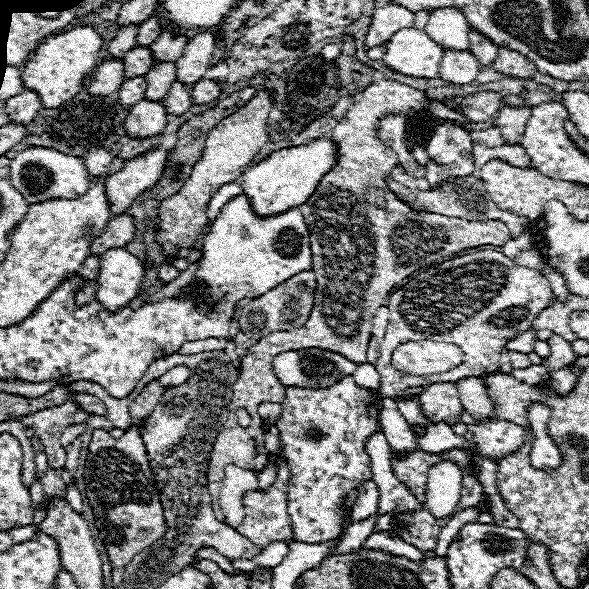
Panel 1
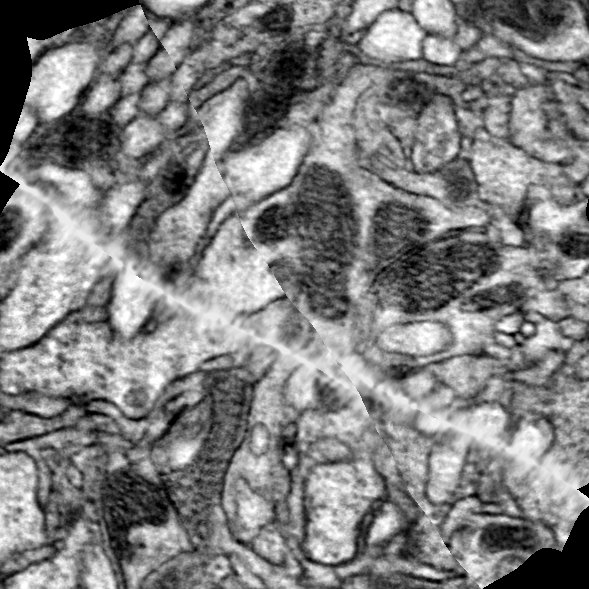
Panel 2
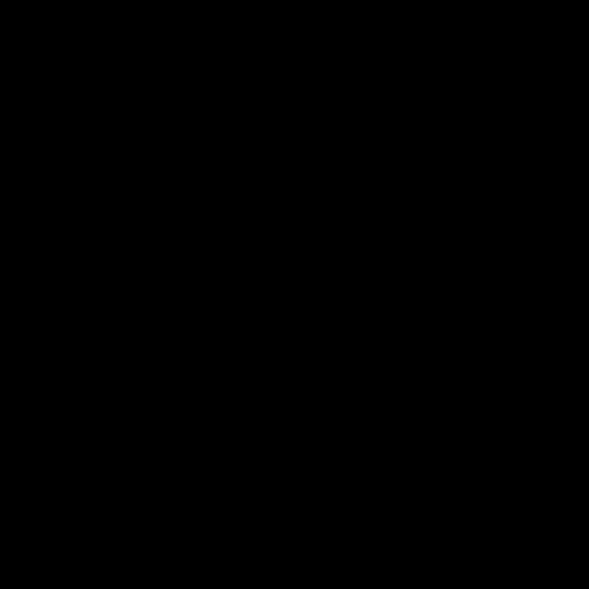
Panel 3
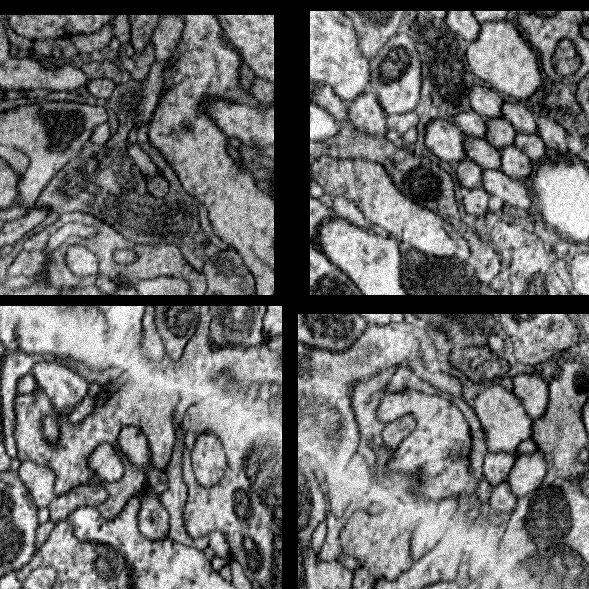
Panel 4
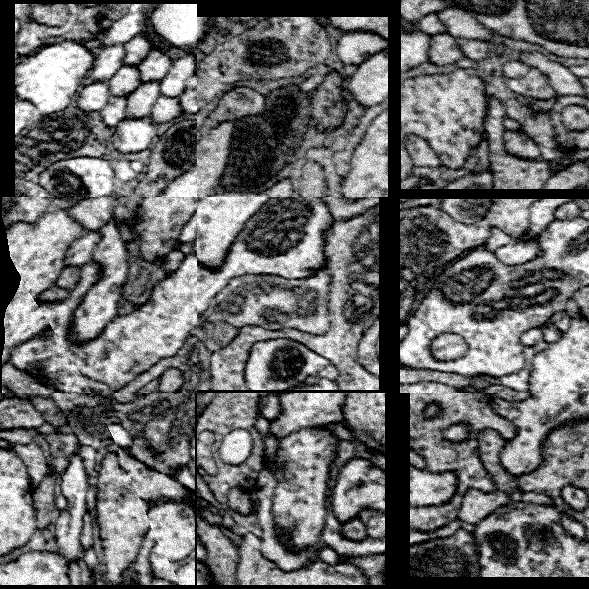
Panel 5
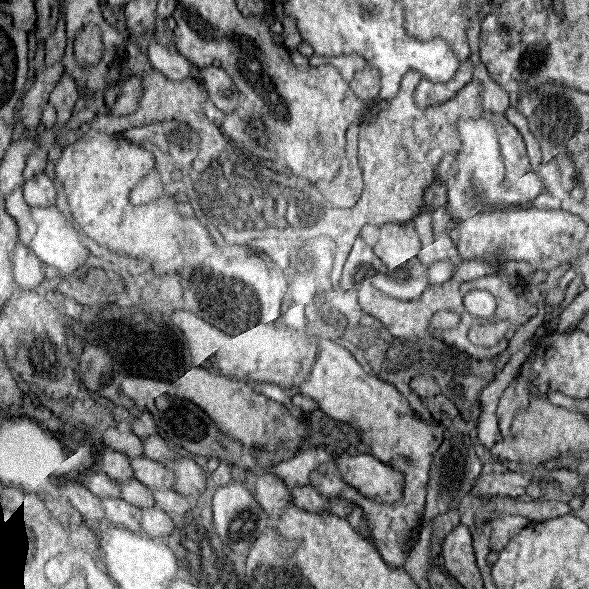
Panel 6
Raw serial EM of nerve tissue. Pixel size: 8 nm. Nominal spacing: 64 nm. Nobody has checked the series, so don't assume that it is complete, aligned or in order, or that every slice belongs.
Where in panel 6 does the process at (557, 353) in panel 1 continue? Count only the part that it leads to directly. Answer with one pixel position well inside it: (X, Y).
(337, 19)

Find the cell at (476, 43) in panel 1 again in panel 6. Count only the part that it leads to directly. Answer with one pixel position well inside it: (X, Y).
(37, 161)

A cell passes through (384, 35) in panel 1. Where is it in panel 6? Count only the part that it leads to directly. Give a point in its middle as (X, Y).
(28, 272)

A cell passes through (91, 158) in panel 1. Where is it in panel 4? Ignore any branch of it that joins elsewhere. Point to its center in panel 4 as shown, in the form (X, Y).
(409, 120)

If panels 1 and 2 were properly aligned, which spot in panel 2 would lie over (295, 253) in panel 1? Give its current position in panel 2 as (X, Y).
(280, 233)

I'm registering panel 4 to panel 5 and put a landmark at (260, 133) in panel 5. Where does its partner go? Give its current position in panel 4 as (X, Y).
(452, 283)

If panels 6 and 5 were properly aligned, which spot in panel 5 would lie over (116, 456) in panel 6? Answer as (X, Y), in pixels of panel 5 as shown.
(160, 72)

